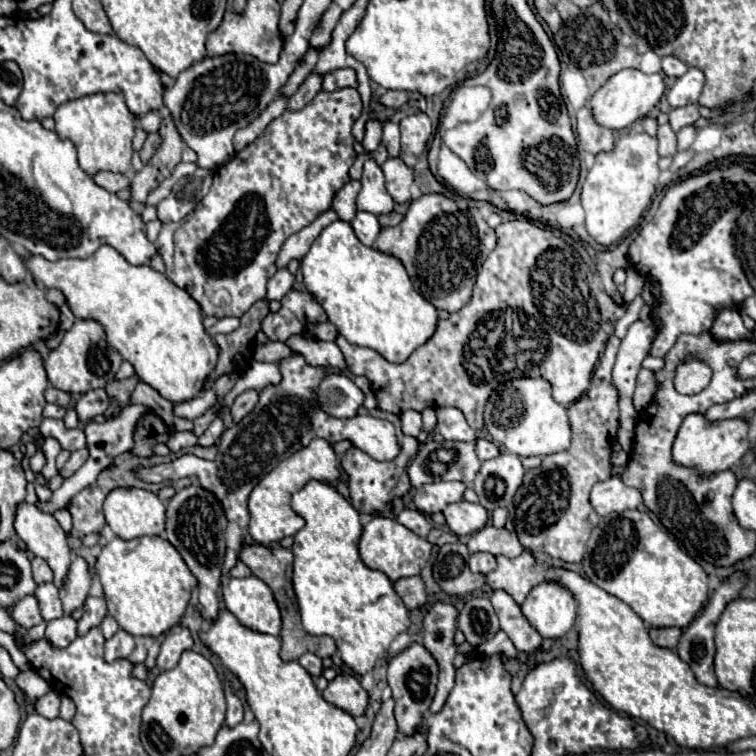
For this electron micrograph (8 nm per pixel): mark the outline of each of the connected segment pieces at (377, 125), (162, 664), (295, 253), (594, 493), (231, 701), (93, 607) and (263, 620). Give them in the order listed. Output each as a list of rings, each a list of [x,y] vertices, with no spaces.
[[[373,118],[373,120],[367,120],[365,124],[365,138],[363,138],[363,148],[367,154],[375,152],[375,148],[379,146],[381,142],[381,120]]]
[[[181,628],[179,632],[169,634],[163,642],[161,642],[161,652],[157,656],[157,666],[161,670],[171,670],[177,666],[181,654],[185,650],[193,648],[193,638],[191,632],[187,628]]]
[[[329,208],[329,210],[325,210],[321,216],[317,216],[317,220],[313,220],[313,224],[301,228],[301,232],[295,232],[293,236],[289,236],[289,240],[285,240],[285,244],[283,244],[281,252],[279,252],[277,266],[283,268],[283,266],[287,266],[289,260],[293,260],[293,258],[301,260],[301,258],[309,252],[313,240],[315,240],[315,238],[323,232],[323,228],[329,226],[333,220],[337,220],[337,214],[335,214],[335,210]]]
[[[611,476],[605,482],[597,482],[591,490],[591,506],[599,516],[637,508],[639,502],[643,502],[641,492],[623,484],[619,476]]]
[[[225,680],[225,698],[227,698],[227,718],[225,718],[225,724],[227,726],[235,726],[243,720],[243,702],[235,696],[233,688],[231,688],[231,682]]]
[[[87,596],[85,604],[83,604],[83,616],[79,620],[77,626],[77,634],[85,634],[89,628],[99,626],[101,620],[107,614],[107,606],[105,606],[105,598],[103,596]]]
[[[231,578],[223,586],[225,608],[249,630],[279,636],[281,614],[271,588],[255,578]]]

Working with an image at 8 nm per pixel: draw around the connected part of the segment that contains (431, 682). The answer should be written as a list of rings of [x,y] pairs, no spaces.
[[[411,644],[407,650],[391,658],[389,668],[387,668],[387,682],[393,690],[393,700],[395,700],[395,718],[399,724],[399,730],[403,734],[413,734],[413,730],[421,724],[423,712],[431,706],[431,700],[435,696],[435,686],[437,686],[437,660],[425,652],[423,644]]]

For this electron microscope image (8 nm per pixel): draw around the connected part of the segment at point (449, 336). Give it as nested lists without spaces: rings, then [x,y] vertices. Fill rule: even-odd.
[[[517,218],[499,224],[495,232],[497,246],[485,258],[481,272],[477,274],[471,302],[465,304],[459,312],[453,312],[447,320],[439,320],[433,338],[425,342],[421,348],[417,348],[407,362],[389,364],[379,352],[371,348],[349,344],[341,334],[335,338],[335,344],[343,352],[347,368],[355,376],[363,374],[371,380],[373,392],[379,402],[379,410],[401,414],[409,408],[421,412],[427,406],[455,406],[465,414],[465,420],[473,430],[481,430],[485,402],[499,382],[523,376],[543,376],[553,386],[553,398],[563,406],[575,402],[589,388],[595,362],[605,350],[609,336],[613,334],[615,312],[621,306],[611,302],[611,298],[601,288],[599,276],[591,268],[587,268],[577,250],[573,250],[565,240],[555,236],[543,224],[533,222],[529,218]],[[509,308],[527,316],[521,318],[521,334],[515,336],[515,344],[519,350],[511,350],[511,336],[505,336],[503,328],[503,316]],[[495,314],[501,314],[497,328]]]

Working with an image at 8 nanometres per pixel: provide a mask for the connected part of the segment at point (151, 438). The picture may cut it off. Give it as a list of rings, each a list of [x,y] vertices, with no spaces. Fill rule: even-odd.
[[[145,412],[145,416],[141,416],[141,420],[137,420],[137,428],[133,430],[133,454],[139,458],[149,458],[153,456],[153,448],[157,444],[165,444],[171,436],[169,426],[153,412]]]

